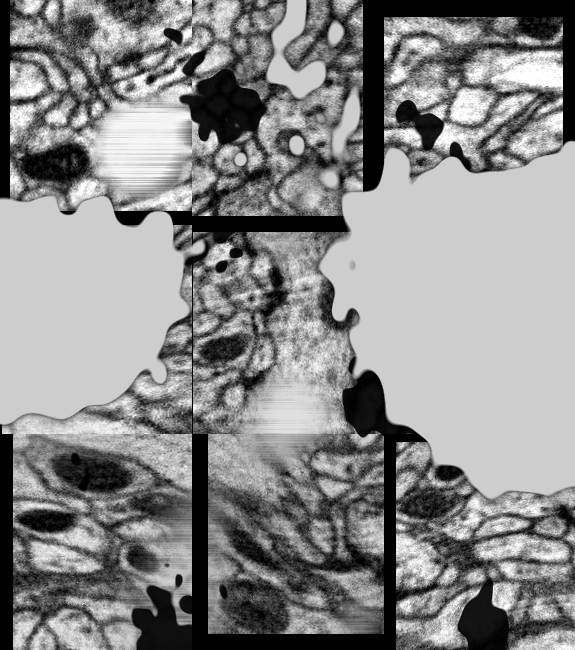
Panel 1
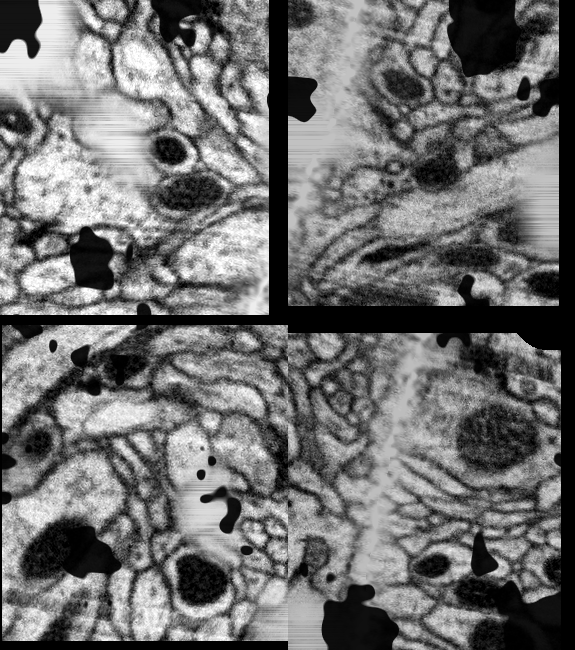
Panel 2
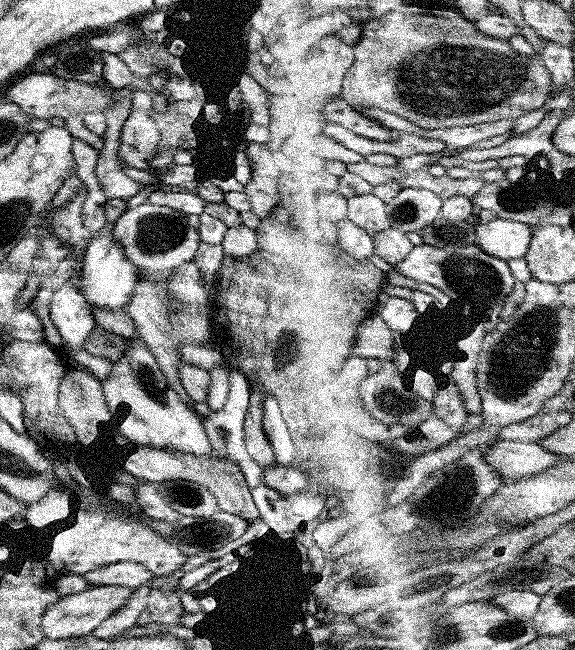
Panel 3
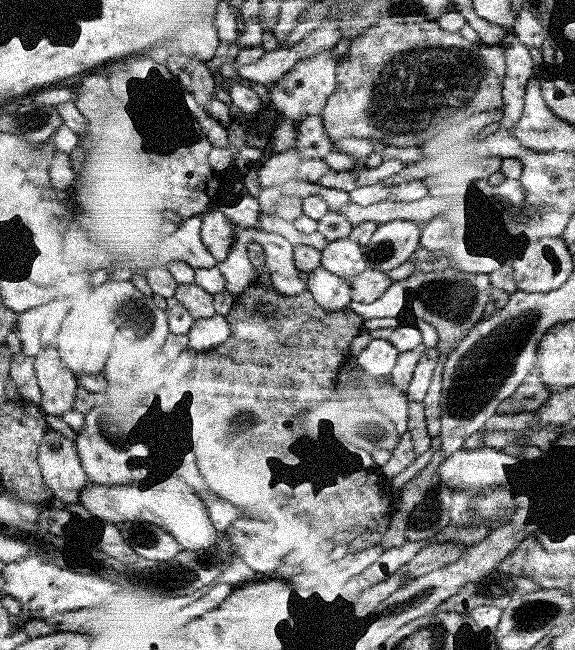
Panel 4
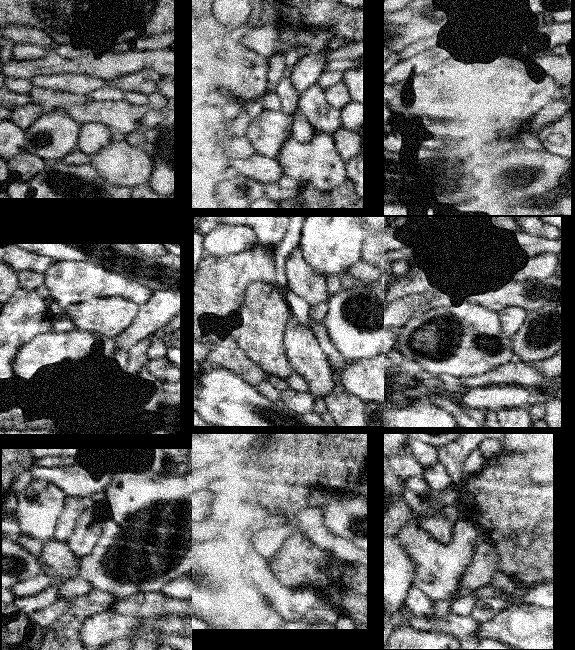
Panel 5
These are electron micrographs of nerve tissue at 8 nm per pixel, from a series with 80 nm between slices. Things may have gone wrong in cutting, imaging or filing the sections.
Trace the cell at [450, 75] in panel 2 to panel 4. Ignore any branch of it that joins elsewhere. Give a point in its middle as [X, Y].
[417, 427]

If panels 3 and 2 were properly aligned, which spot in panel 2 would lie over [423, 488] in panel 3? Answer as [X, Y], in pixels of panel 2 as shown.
[418, 157]

